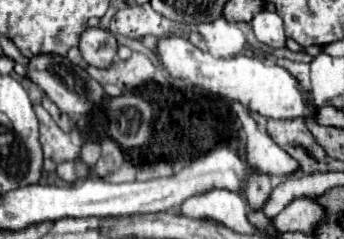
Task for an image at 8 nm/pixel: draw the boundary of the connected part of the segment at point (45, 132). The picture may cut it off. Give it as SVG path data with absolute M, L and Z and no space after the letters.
M36 105L34 109L40 121L40 143L44 147L44 155L50 157L54 163L74 161L80 155L80 147L74 145L72 137L54 123L54 119L44 107Z

